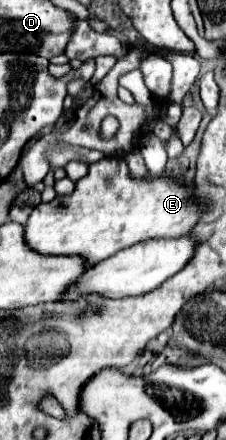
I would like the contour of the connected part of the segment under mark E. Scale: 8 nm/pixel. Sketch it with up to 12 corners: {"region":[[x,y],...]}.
{"region":[[90,165],[26,223],[38,253],[96,265],[186,235],[208,207],[194,183]]}

